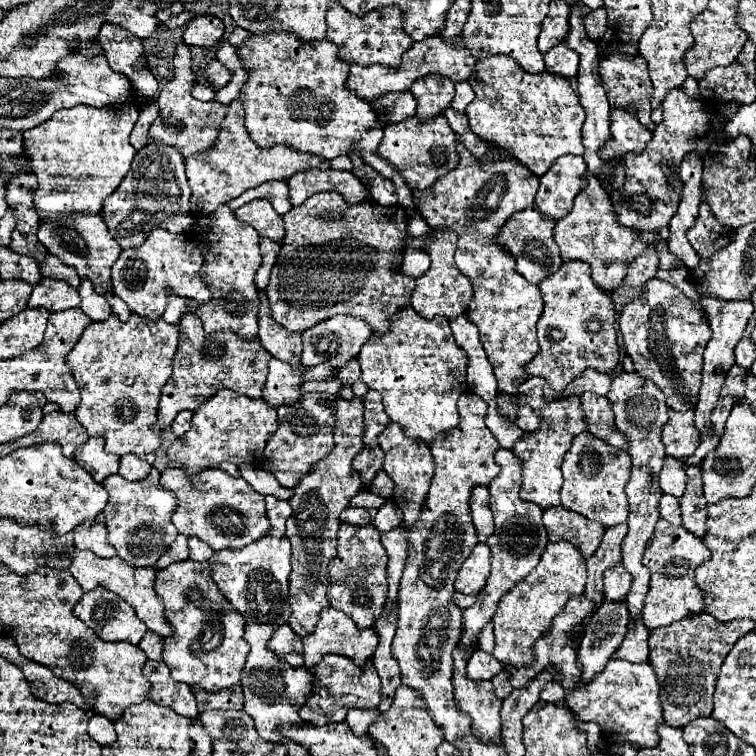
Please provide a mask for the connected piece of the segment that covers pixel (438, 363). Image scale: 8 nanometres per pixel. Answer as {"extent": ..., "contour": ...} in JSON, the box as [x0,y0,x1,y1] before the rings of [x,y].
{"extent":[357,306,467,442],"contour":[[[405,306],[391,316],[385,334],[373,334],[363,344],[357,360],[363,372],[361,380],[383,396],[385,412],[405,428],[409,438],[433,442],[439,432],[457,426],[457,400],[467,390],[467,356],[455,344],[445,316],[427,320]]]}

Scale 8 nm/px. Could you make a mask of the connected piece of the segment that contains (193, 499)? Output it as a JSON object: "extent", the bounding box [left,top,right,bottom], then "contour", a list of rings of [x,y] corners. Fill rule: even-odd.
{"extent":[161,468,269,552],"contour":[[[167,468],[161,474],[161,486],[177,496],[177,510],[173,512],[173,524],[179,534],[197,536],[207,542],[215,552],[223,548],[243,548],[269,530],[269,520],[265,516],[265,498],[243,480],[233,478],[223,470],[201,470],[199,476],[189,476],[187,472]]]}

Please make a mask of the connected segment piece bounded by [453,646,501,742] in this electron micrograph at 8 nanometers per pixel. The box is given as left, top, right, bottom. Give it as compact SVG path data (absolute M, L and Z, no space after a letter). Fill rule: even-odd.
M459 646L453 650L455 672L455 702L457 706L473 718L473 734L483 740L499 742L501 734L501 700L495 696L491 682L475 682L467 676L467 662L473 652L461 650Z

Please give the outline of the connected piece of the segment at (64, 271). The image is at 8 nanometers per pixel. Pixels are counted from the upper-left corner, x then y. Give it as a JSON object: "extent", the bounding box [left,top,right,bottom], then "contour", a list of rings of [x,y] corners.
{"extent":[41,254,81,288],"contour":[[[47,254],[45,264],[41,264],[41,276],[43,278],[55,278],[55,280],[65,280],[69,286],[79,288],[81,278],[77,276],[77,270],[71,266],[65,266],[63,262],[57,260],[57,256]]]}

